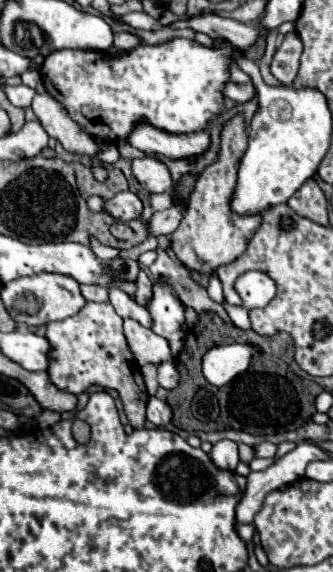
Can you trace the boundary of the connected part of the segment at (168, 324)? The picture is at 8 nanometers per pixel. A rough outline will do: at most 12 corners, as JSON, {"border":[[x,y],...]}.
{"border":[[158,282],[148,306],[152,330],[170,340],[176,358],[184,344],[184,306]]}

